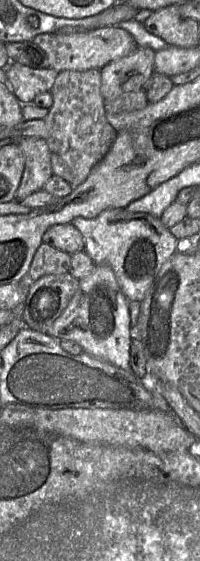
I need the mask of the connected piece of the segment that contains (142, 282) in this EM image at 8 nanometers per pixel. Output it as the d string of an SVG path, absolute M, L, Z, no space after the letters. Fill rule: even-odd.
M112 208L95 218L76 218L71 224L81 232L85 241L84 251L94 264L111 267L121 291L129 301L142 301L162 266L178 252L179 240L159 217L147 213Z

